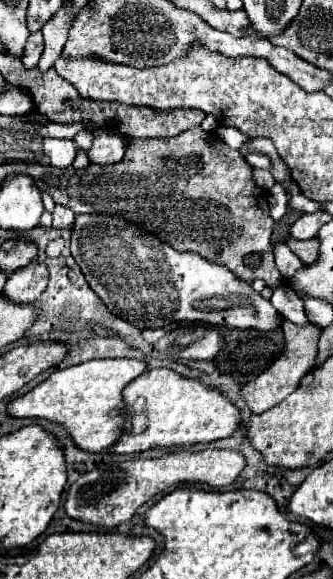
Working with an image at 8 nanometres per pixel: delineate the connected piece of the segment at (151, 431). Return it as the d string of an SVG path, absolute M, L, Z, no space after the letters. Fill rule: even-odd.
M168 367L144 371L124 389L124 411L127 416L143 411L150 417L150 425L140 435L124 435L112 447L112 453L140 453L146 449L190 447L194 443L208 443L230 437L242 423L242 411L218 389L200 379L184 377Z

